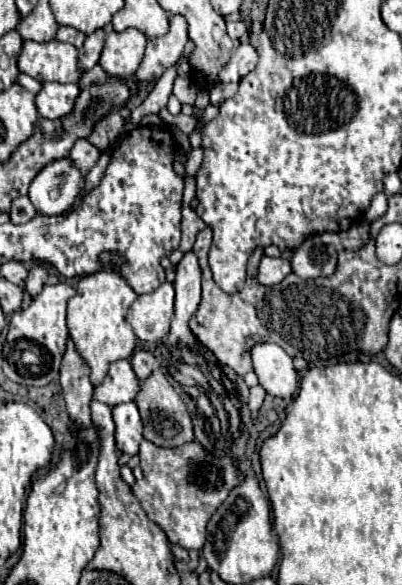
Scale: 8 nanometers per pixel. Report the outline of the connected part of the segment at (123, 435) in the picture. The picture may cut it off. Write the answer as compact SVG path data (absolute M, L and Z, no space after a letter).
M120 403L114 407L116 423L116 447L122 453L136 455L142 441L142 419L136 403Z

